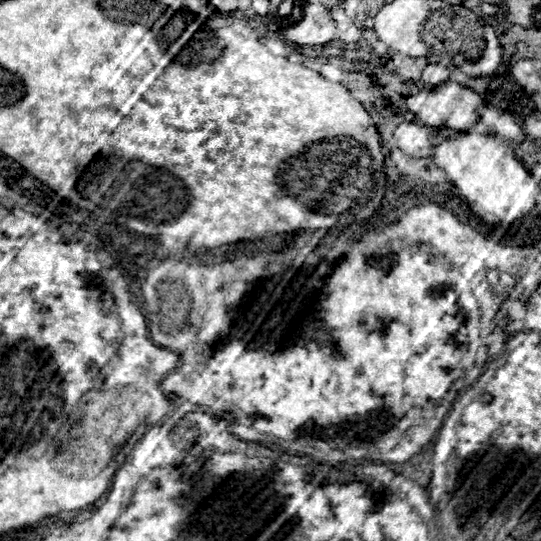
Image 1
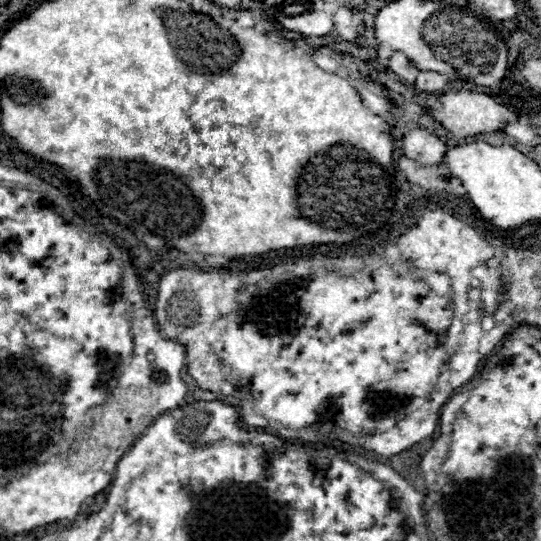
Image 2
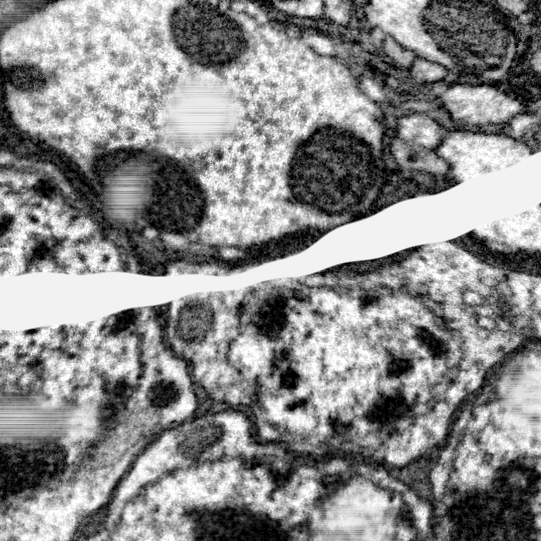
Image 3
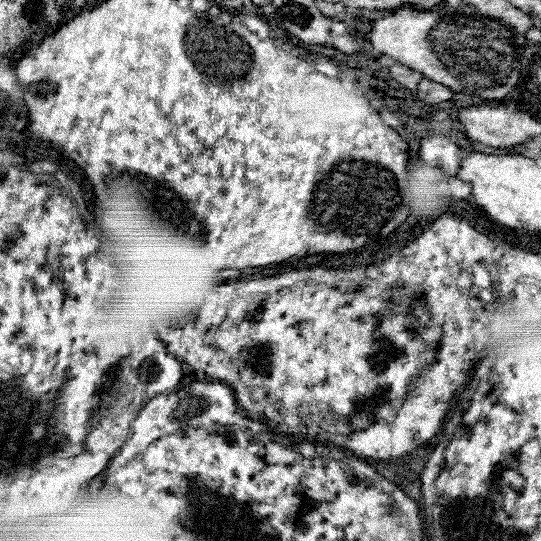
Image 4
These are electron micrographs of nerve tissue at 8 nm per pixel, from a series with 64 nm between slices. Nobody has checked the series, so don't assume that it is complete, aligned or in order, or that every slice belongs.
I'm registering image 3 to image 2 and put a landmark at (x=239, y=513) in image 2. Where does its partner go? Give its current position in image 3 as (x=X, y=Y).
(x=247, y=534)

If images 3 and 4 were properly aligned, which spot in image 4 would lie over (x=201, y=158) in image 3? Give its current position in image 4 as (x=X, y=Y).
(x=201, y=191)

